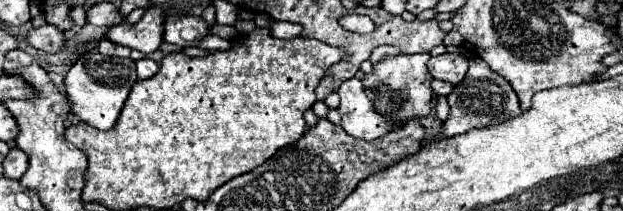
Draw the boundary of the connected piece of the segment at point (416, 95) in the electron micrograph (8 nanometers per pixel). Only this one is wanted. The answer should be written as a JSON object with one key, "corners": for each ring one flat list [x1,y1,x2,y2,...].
{"corners":[[398,54,398,56,388,56,384,60,380,60,372,74,364,76,364,86,370,90,376,90,378,84,386,84,388,86,388,96,378,96,376,98,376,110,384,112,388,118,392,120,410,120,414,116,426,116,432,110,432,98,434,98,434,90,432,90,432,74,428,72,428,60,430,54]]}

